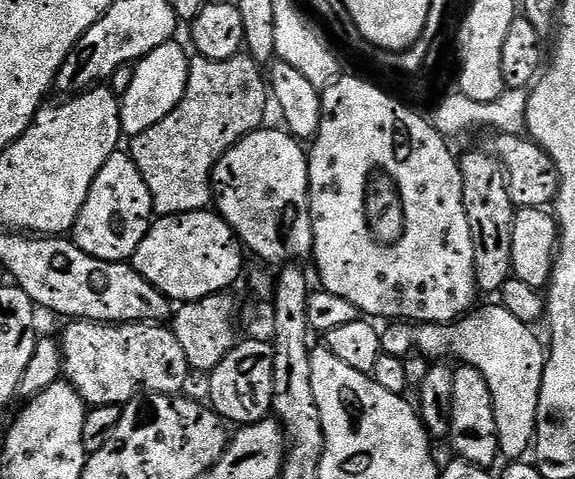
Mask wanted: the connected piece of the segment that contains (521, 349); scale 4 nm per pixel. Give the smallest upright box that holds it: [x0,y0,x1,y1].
[380,305,546,461]

